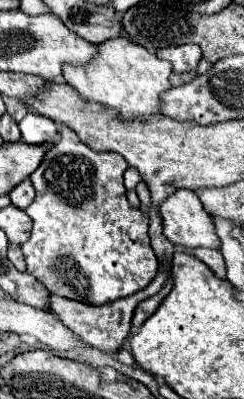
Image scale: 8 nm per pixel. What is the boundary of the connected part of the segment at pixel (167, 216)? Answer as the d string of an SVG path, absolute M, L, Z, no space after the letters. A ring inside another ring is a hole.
M180 189L176 193L172 193L162 205L160 205L160 217L164 221L164 235L166 239L170 239L174 245L178 247L186 247L186 249L194 249L194 247L220 247L220 241L216 237L214 231L214 223L212 217L204 211L198 195L194 191L186 191Z

